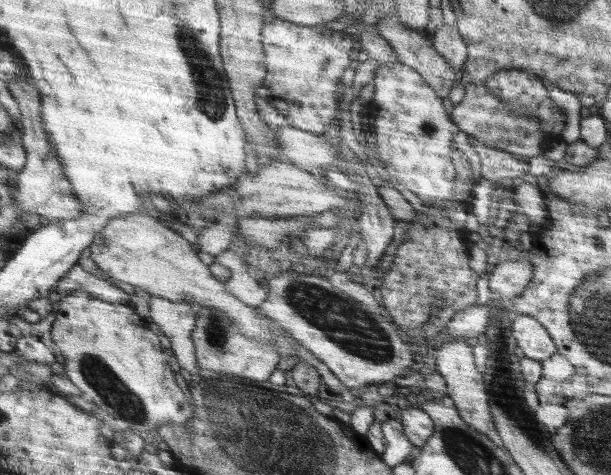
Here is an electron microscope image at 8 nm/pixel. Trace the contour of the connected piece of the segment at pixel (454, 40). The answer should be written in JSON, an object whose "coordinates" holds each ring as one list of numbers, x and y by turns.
{"coordinates":[[442,24,436,28,429,41,435,51,446,59,450,67,463,72,468,51,456,26]]}

